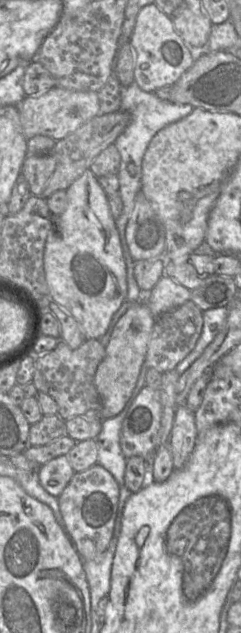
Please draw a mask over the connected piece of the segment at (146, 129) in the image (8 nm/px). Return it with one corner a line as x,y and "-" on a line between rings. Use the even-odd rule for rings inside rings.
132,82
129,86
122,89
120,110
129,114
130,122
114,142
114,145
120,153
120,165
117,172
117,179
119,182
119,196
123,203
122,212
115,220
115,225
120,235
126,261
128,284
127,301
130,303
139,301
146,302
146,295
139,289
134,278
134,261
130,257
125,237
126,225
133,211
136,195
141,189
143,156
149,145
149,142
159,130
186,117
191,113
193,108
194,107
191,105
162,102
152,92
145,92
140,89
135,82

